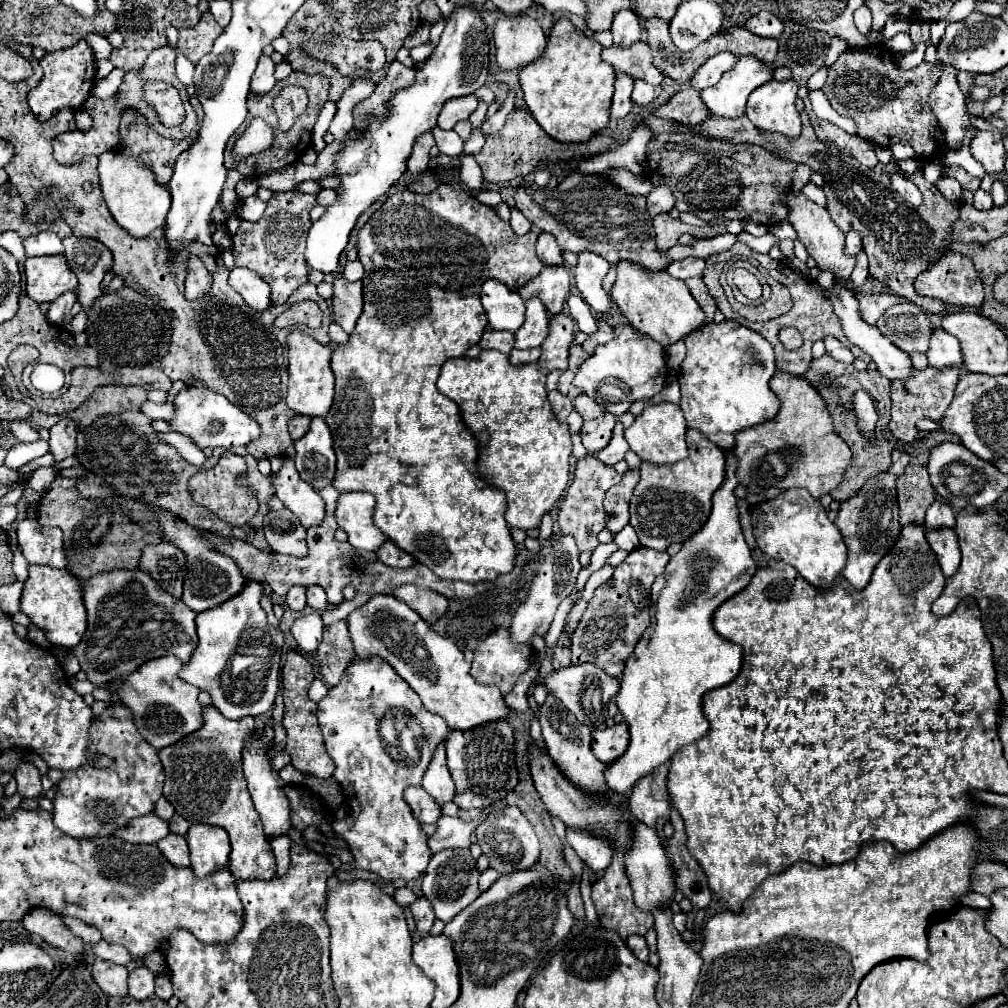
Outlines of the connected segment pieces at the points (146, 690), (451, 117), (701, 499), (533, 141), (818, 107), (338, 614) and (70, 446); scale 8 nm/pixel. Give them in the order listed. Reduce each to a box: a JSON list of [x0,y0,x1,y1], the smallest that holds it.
[[118,655,202,749],[438,95,478,129],[630,429,724,551],[474,109,580,183],[810,91,856,135],[322,595,368,627],[50,417,76,461]]

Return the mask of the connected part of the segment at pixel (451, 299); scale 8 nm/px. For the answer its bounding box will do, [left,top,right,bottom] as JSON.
[326,183,542,583]

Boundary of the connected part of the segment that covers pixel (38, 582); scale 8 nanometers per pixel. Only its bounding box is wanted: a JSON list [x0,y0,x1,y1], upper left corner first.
[20,565,86,649]

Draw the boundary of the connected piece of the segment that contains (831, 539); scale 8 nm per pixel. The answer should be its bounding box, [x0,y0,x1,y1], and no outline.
[752,489,846,589]

